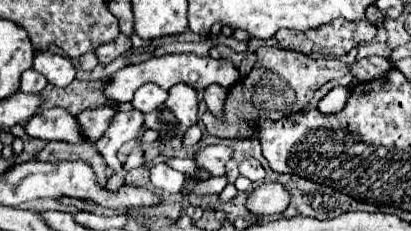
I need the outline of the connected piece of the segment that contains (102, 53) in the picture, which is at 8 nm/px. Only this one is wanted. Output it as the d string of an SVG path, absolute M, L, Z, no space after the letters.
M119 35L117 41L111 41L111 43L103 43L103 45L99 45L99 47L95 49L95 55L97 55L97 59L99 59L101 65L107 65L107 63L111 63L115 57L123 55L129 47L131 47L129 37L127 37L127 35Z

